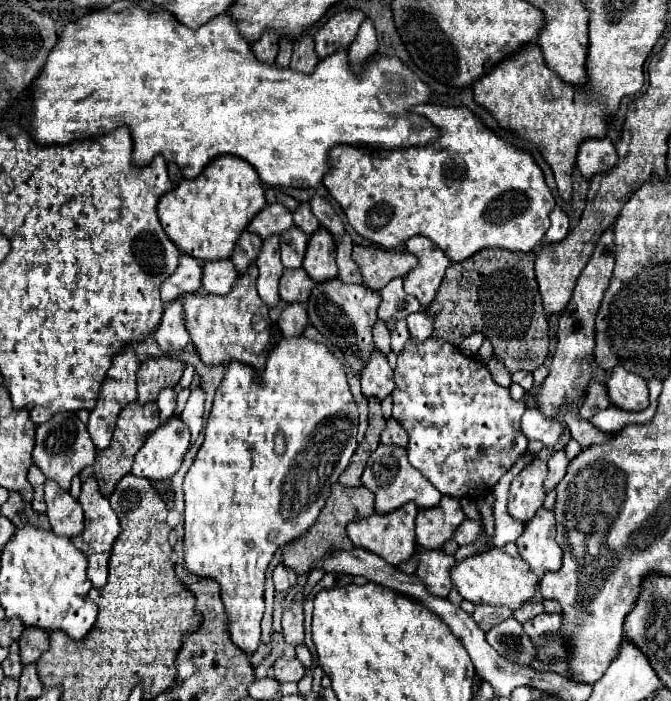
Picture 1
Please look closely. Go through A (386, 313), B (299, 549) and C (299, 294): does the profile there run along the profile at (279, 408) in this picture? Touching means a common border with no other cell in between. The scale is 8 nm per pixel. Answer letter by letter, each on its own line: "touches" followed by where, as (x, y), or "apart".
A: apart
B: touches (315, 520)
C: apart

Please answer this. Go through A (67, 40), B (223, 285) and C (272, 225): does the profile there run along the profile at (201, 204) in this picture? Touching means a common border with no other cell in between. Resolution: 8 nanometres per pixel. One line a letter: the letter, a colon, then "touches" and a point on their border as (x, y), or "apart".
A: touches (236, 156)
B: touches (215, 259)
C: touches (254, 215)

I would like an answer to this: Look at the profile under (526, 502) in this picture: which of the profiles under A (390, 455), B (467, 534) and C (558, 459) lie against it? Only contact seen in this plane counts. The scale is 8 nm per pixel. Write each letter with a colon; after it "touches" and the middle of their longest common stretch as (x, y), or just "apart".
A: apart
B: apart
C: touches (545, 478)

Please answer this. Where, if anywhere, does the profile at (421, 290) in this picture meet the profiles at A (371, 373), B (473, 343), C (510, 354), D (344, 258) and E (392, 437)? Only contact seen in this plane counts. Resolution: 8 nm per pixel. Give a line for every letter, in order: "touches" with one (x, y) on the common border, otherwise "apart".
A: apart
B: apart
C: touches (440, 285)
D: apart
E: apart

